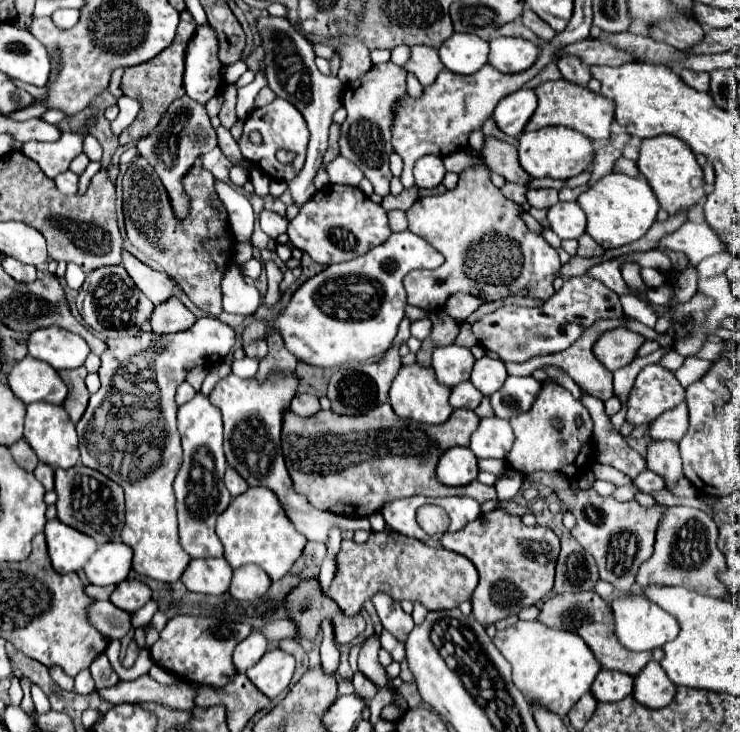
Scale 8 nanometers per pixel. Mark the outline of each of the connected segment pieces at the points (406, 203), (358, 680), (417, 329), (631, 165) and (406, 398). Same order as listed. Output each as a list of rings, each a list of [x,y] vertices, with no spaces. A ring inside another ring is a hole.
[[[411,187],[411,189],[403,189],[399,195],[387,195],[383,197],[383,209],[385,211],[393,211],[393,209],[401,209],[401,211],[407,211],[417,199],[417,187]]]
[[[359,671],[353,675],[353,685],[355,685],[355,693],[361,695],[363,699],[373,699],[375,693],[377,693],[375,683],[367,681],[367,677]]]
[[[425,317],[425,319],[419,319],[419,321],[413,321],[411,323],[411,335],[417,337],[417,339],[425,339],[427,333],[431,331],[431,321]]]
[[[621,157],[617,163],[615,163],[615,169],[613,169],[615,173],[619,171],[619,173],[625,173],[625,175],[629,175],[629,177],[639,177],[639,169],[637,169],[637,165],[635,165],[635,161],[629,161],[629,159],[625,159],[625,157]]]
[[[413,363],[413,365],[401,365],[399,373],[391,383],[389,403],[401,419],[415,419],[421,423],[443,423],[453,413],[453,407],[449,405],[449,393],[451,389],[435,379],[433,367],[421,367]]]

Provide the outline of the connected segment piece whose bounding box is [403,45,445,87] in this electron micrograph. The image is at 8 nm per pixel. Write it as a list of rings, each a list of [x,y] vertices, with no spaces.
[[[417,45],[417,47],[413,47],[411,59],[403,65],[403,69],[407,73],[413,73],[419,79],[419,83],[423,87],[427,87],[435,81],[437,73],[441,73],[441,69],[445,69],[445,67],[441,65],[441,59],[435,49],[425,47],[425,45]]]

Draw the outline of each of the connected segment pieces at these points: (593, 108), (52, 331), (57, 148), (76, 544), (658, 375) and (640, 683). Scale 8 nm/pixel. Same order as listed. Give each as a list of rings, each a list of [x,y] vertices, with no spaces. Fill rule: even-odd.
[[[565,79],[541,83],[535,89],[535,93],[539,97],[539,107],[535,109],[531,121],[525,127],[527,131],[535,131],[549,125],[565,125],[587,135],[591,141],[609,139],[609,127],[613,123],[613,113],[615,113],[615,103],[611,99],[605,99],[603,95],[593,93],[587,87],[569,83]]]
[[[57,325],[33,331],[29,337],[29,355],[47,361],[57,371],[81,367],[89,355],[89,345],[83,337],[69,333]]]
[[[89,119],[81,131],[63,133],[59,141],[53,143],[41,143],[41,141],[23,143],[23,153],[31,157],[49,179],[55,179],[59,173],[67,171],[69,163],[81,153],[85,131],[93,123],[95,119]]]
[[[53,519],[45,525],[45,537],[49,557],[57,573],[79,571],[97,551],[97,543],[93,537],[87,537],[85,533],[71,529],[59,519]]]
[[[647,365],[637,375],[627,397],[625,421],[629,421],[633,427],[653,423],[661,413],[677,407],[683,399],[685,389],[671,371],[661,365]],[[663,393],[671,393],[669,399],[665,399]]]
[[[647,663],[641,673],[635,677],[635,691],[633,697],[649,709],[667,707],[675,697],[675,683],[667,677],[659,663]]]

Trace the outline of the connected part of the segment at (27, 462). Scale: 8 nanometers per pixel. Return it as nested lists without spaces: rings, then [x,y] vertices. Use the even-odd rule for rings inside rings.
[[[19,439],[17,443],[13,443],[13,445],[9,447],[9,451],[11,451],[13,459],[17,461],[17,465],[23,467],[25,471],[33,471],[33,469],[37,467],[37,463],[39,463],[35,451],[29,447],[29,443],[27,443],[25,439]]]

